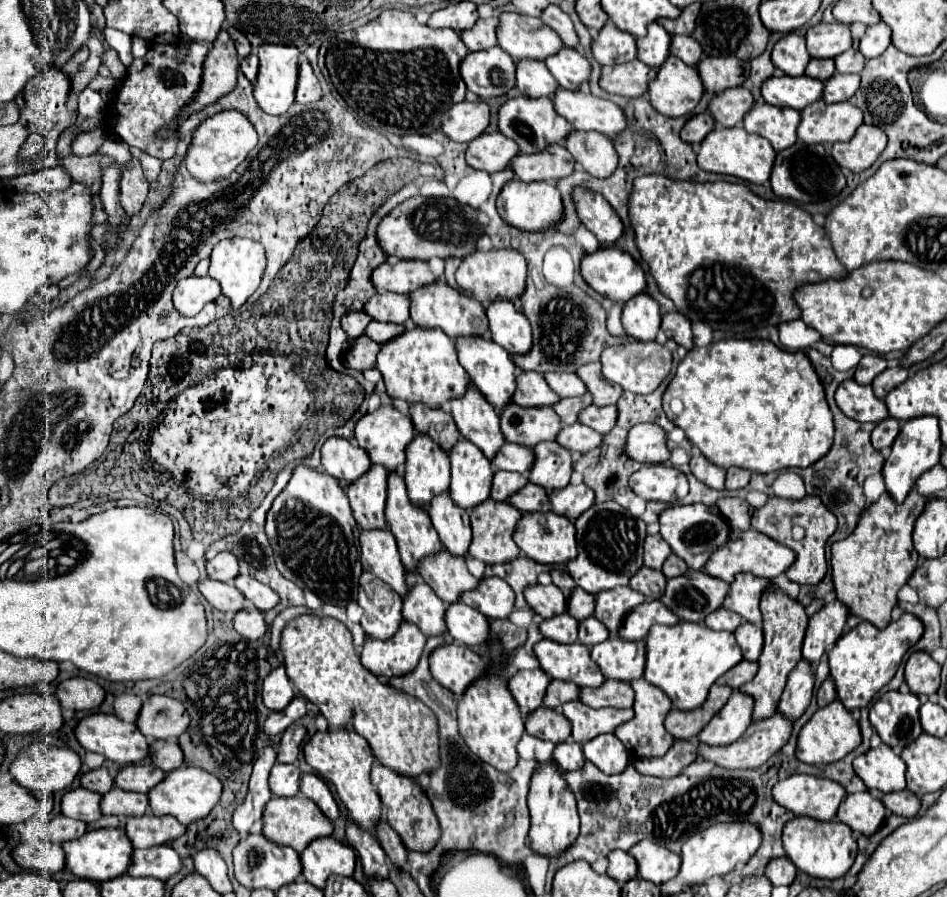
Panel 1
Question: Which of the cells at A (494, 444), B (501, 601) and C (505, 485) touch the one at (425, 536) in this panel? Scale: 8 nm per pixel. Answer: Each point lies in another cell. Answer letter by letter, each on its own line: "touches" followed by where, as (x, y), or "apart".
A: apart
B: apart
C: apart

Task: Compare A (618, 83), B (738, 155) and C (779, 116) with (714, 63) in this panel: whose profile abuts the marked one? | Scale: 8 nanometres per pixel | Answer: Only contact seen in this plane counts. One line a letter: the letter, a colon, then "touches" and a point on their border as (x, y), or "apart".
A: apart
B: apart
C: apart

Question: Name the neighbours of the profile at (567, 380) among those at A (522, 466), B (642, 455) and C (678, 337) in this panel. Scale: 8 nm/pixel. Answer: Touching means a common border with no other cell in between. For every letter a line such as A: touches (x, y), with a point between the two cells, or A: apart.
A: apart
B: apart
C: apart

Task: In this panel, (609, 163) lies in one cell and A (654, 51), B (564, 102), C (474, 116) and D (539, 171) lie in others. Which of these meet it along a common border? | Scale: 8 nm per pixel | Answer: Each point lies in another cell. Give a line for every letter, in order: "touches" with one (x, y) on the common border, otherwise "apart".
A: apart
B: touches (594, 130)
C: apart
D: touches (571, 154)

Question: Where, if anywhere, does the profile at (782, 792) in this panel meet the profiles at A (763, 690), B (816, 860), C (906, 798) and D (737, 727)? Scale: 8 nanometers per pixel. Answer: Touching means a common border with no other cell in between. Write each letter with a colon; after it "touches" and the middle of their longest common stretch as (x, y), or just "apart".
A: apart
B: touches (815, 818)
C: apart
D: apart

